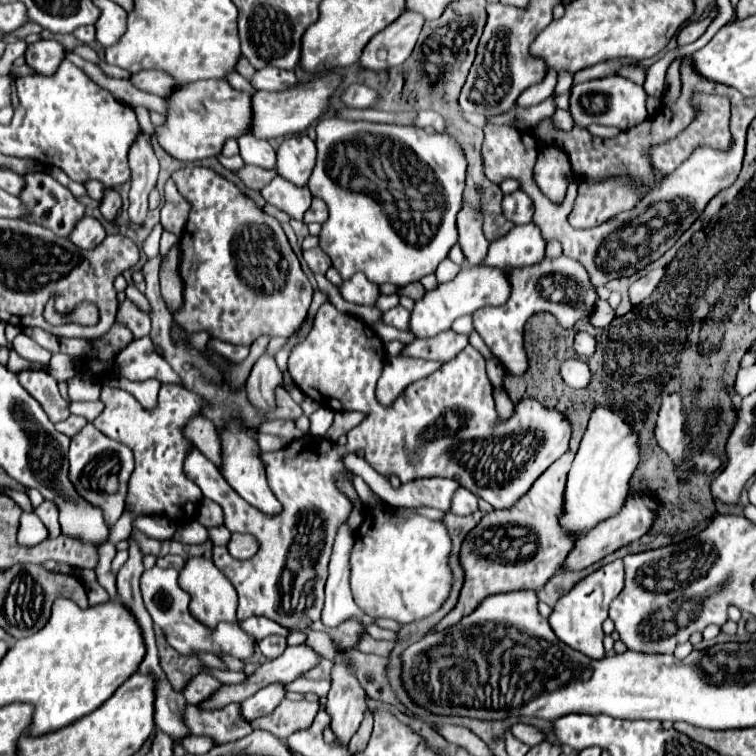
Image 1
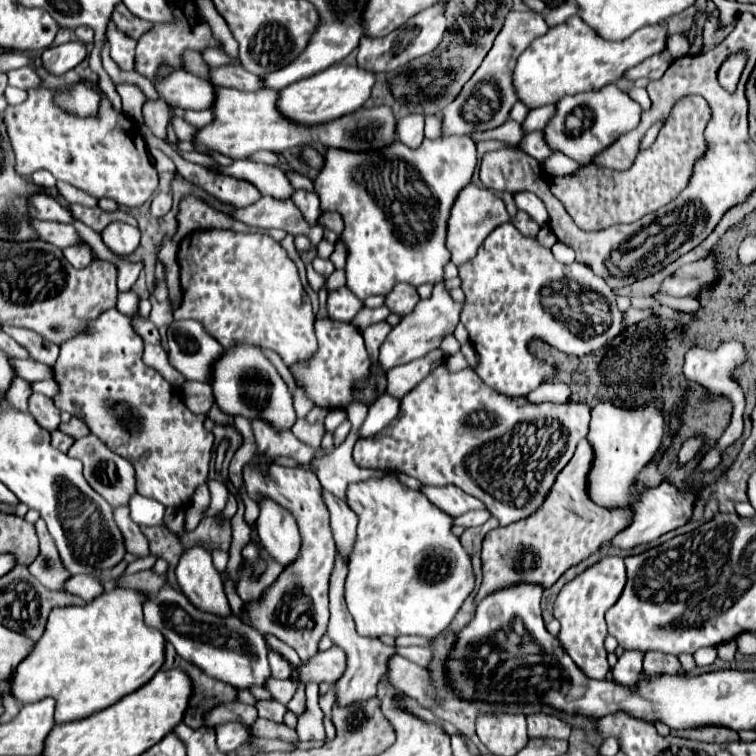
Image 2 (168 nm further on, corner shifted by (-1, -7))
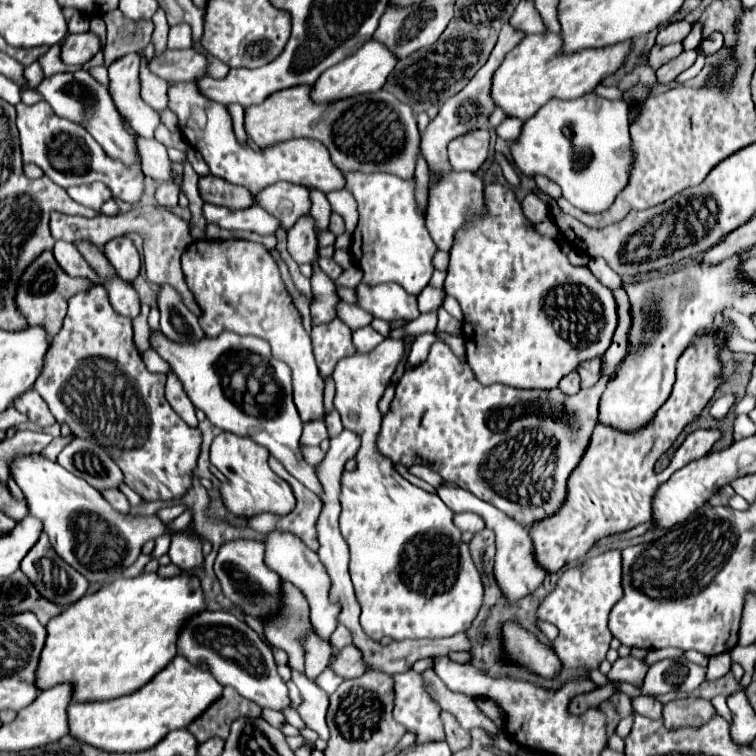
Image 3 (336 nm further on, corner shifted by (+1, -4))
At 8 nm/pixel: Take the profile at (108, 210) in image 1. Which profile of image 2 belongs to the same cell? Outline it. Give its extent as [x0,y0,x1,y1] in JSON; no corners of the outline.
[102,224,140,254]

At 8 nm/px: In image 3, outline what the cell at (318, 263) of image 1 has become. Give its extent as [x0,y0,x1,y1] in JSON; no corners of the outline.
[318,257,342,279]

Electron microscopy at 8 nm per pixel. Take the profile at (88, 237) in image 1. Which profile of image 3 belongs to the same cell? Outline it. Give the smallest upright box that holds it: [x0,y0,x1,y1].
[54,241,104,285]

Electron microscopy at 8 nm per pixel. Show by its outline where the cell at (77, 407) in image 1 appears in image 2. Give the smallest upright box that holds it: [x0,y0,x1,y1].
[60,418,90,440]

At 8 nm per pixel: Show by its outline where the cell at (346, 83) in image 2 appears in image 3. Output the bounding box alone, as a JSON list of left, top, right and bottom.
[312,41,396,103]

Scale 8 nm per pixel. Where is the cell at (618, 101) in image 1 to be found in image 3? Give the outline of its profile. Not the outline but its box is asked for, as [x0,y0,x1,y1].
[512,93,632,213]

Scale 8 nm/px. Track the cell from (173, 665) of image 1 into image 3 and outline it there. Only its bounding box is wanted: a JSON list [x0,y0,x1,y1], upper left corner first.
[188,687,260,743]

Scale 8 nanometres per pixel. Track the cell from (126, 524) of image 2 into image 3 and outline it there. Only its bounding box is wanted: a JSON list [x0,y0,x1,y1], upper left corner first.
[102,489,130,515]

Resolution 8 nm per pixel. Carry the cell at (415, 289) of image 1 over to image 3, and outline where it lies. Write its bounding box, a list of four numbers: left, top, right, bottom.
[356,283,420,321]

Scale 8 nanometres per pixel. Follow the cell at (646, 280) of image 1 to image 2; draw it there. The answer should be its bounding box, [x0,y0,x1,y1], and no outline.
[660,256,716,296]

